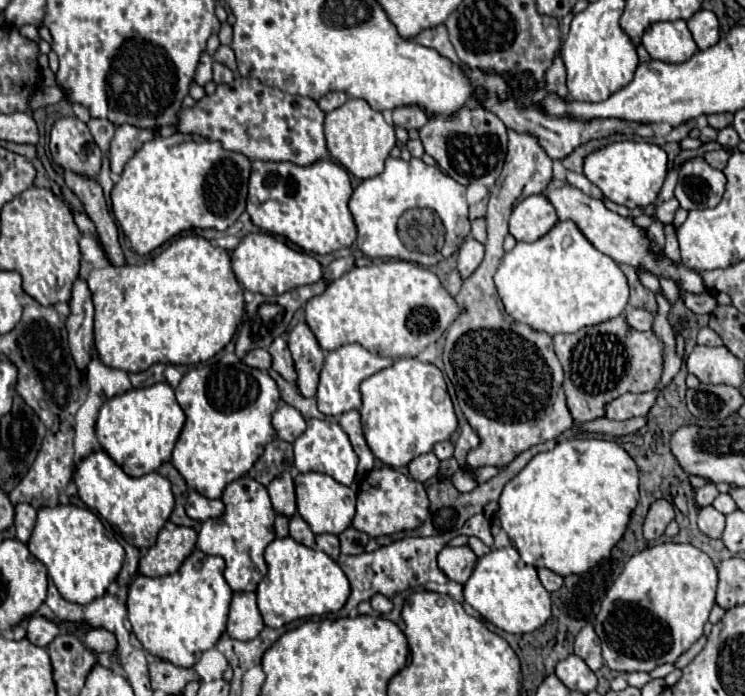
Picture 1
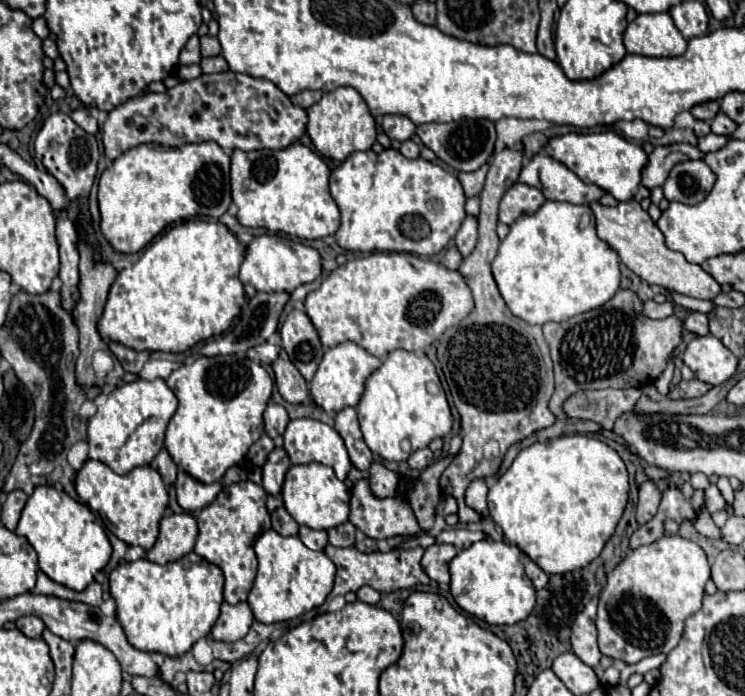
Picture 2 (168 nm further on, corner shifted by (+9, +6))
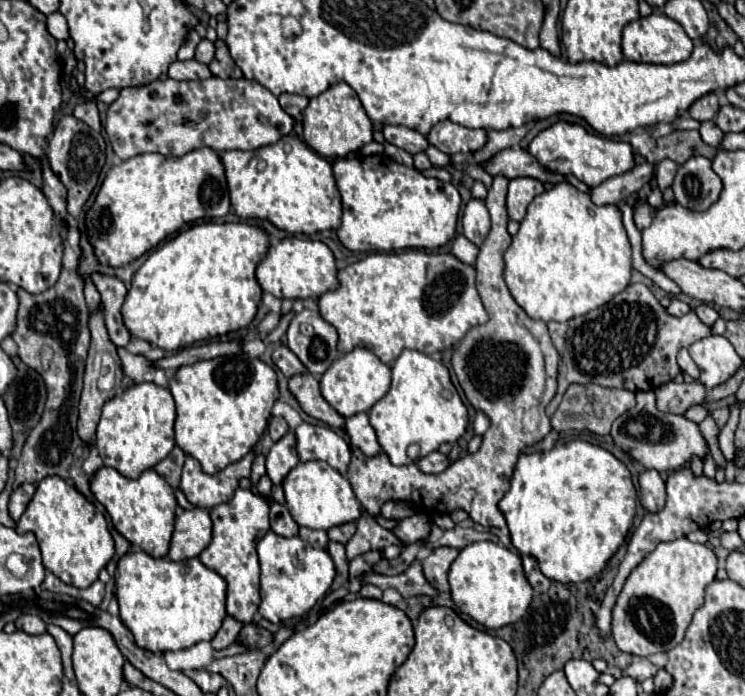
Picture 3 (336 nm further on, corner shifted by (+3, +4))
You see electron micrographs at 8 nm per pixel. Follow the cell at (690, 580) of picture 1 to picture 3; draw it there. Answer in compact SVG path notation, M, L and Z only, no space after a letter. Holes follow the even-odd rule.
M677 538L671 542L661 542L627 578L617 604L613 608L611 634L621 652L633 656L651 656L657 652L673 650L685 636L685 630L693 618L693 612L703 604L705 588L715 580L717 558L715 552L705 544L695 544L687 538Z

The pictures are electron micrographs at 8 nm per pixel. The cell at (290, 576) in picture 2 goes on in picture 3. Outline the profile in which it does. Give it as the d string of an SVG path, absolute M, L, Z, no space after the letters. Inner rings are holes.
M267 532L257 544L261 564L261 604L259 614L273 624L293 618L302 618L315 606L319 598L329 590L335 578L335 566L327 550L317 550L299 536L283 538L275 532Z

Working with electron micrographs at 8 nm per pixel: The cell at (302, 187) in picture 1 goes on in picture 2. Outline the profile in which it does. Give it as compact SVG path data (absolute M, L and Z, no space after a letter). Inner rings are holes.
M295 142L285 150L235 150L231 156L231 196L233 204L239 208L237 220L243 226L285 232L301 240L321 240L325 236L333 236L339 230L341 216L337 204L329 194L329 176L331 170L327 162L301 142Z

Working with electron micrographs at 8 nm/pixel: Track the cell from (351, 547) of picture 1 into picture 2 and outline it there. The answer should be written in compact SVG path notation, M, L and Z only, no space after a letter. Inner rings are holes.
M343 522L335 528L329 528L327 534L329 534L329 544L339 546L339 548L351 548L351 546L355 546L357 528L351 522Z

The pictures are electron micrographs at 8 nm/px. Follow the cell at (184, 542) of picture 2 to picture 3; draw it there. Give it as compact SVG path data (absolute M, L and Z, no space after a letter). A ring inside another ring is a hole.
M205 508L185 510L175 520L175 532L169 548L171 560L187 560L199 556L211 542L211 516Z

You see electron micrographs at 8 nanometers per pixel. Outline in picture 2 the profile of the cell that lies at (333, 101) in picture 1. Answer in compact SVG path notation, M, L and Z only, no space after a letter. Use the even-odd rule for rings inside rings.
M303 90L303 92L299 92L299 94L295 94L291 100L293 100L293 104L299 104L301 108L311 108L313 104L317 104L319 100L321 100L321 96L323 96L323 92L321 90Z

